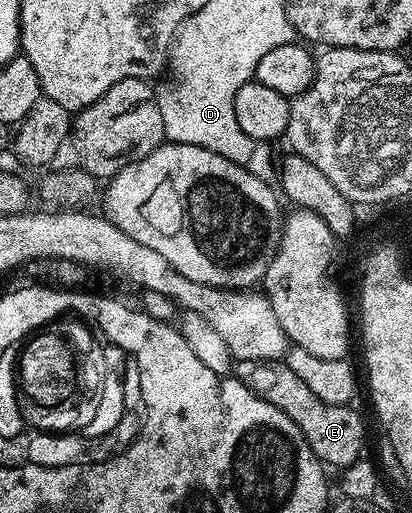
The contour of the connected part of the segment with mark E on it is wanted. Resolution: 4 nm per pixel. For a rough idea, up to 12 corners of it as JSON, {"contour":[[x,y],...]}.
{"contour":[[238,360],[245,388],[281,408],[328,467],[364,457],[350,405],[325,404],[286,361]]}

